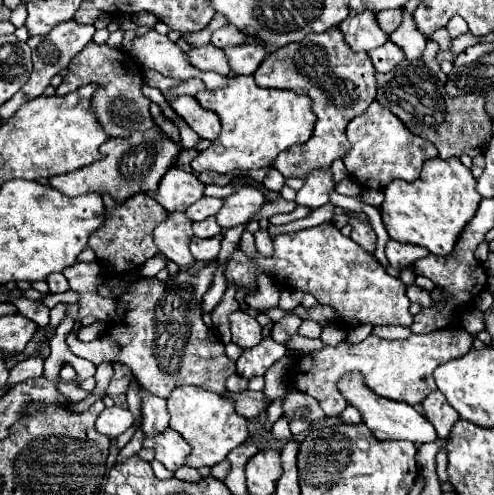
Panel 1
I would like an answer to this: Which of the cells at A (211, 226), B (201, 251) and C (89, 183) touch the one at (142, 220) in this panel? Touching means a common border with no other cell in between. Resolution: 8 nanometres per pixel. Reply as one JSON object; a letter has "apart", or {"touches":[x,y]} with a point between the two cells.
{"A":"apart","B":"apart","C":{"touches":[124,198]}}

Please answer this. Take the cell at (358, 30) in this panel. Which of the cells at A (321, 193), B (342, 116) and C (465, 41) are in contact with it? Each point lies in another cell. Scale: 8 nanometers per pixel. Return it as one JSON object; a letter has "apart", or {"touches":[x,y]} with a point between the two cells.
{"A":"apart","B":{"touches":[348,44]},"C":"apart"}

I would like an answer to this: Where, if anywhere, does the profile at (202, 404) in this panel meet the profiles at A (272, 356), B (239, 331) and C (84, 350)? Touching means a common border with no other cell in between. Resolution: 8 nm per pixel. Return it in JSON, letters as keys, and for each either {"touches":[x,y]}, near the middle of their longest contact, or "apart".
{"A":"apart","B":"apart","C":{"touches":[195,386]}}

